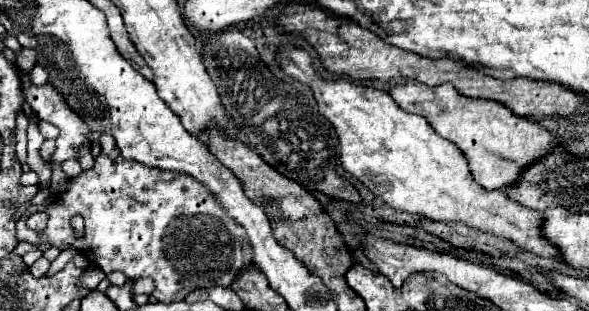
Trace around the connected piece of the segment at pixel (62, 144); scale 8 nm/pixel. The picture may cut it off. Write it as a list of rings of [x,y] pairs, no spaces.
[[[22,50],[22,52],[16,56],[16,62],[18,62],[18,66],[24,70],[26,102],[32,106],[34,114],[38,116],[38,120],[46,120],[46,122],[54,124],[54,126],[60,130],[60,136],[56,138],[56,150],[54,150],[50,162],[52,162],[52,164],[62,164],[62,162],[66,162],[66,160],[70,160],[70,158],[76,158],[76,160],[78,160],[78,158],[80,158],[78,150],[80,150],[80,146],[88,140],[90,128],[84,124],[84,120],[82,120],[76,112],[72,112],[72,108],[68,108],[68,104],[64,102],[64,98],[60,98],[60,94],[56,94],[56,90],[52,90],[52,86],[46,86],[46,84],[44,84],[42,88],[36,88],[36,86],[30,84],[28,72],[30,72],[30,68],[34,66],[34,54],[32,54],[32,50]]]

